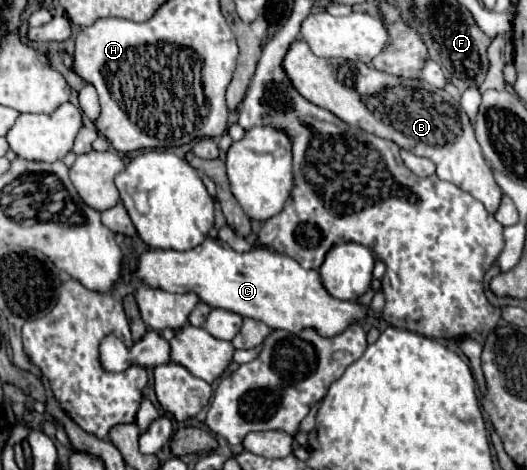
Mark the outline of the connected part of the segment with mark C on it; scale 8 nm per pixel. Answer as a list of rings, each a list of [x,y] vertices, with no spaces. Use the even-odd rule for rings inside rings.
[[[211,237],[189,251],[151,249],[143,253],[139,257],[137,277],[147,285],[169,293],[195,291],[199,299],[211,307],[263,321],[271,329],[303,331],[305,327],[311,327],[325,337],[339,335],[345,327],[349,327],[349,323],[359,323],[367,317],[369,309],[357,301],[341,301],[331,297],[321,285],[317,271],[303,269],[287,255],[265,247],[237,253],[221,239]]]

